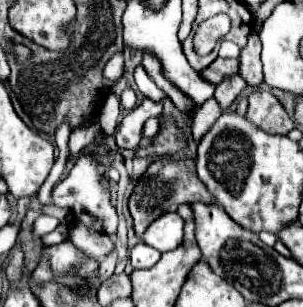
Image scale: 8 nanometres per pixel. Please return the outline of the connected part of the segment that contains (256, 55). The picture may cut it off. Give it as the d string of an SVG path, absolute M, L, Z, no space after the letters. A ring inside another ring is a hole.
M250 32L248 44L240 50L240 76L248 82L248 86L258 86L262 82L260 40L256 32Z

